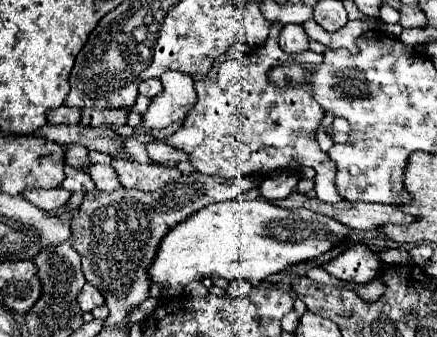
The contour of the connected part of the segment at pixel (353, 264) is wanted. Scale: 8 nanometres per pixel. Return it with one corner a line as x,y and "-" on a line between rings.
357,244
343,252
339,258
323,266
331,276
343,280
343,282
353,282
353,284
367,284
371,282
381,270
383,262
381,258
371,252
365,244

